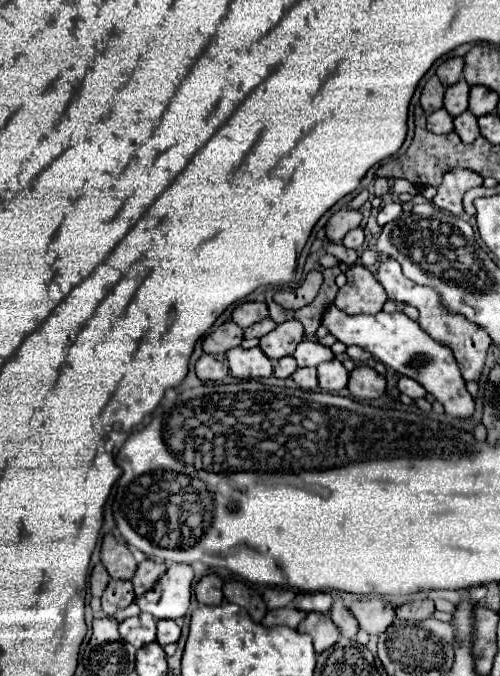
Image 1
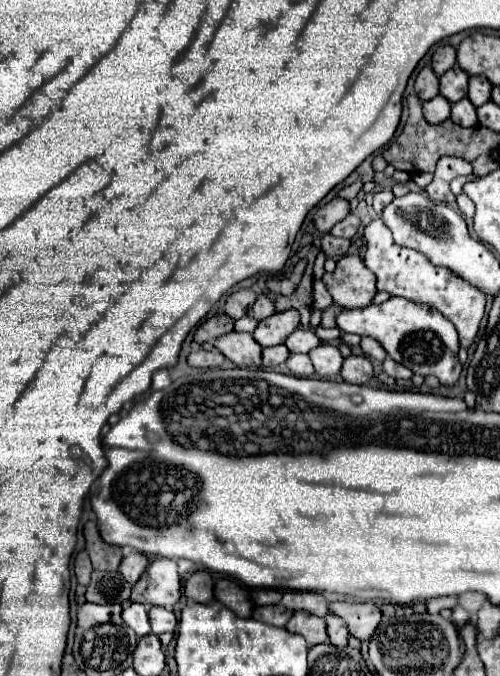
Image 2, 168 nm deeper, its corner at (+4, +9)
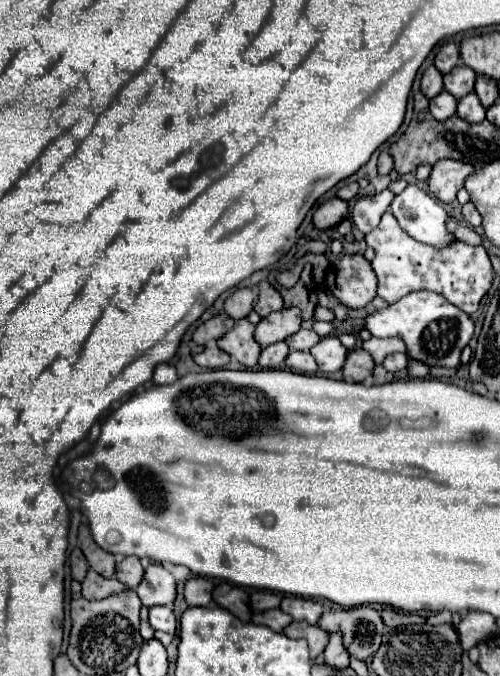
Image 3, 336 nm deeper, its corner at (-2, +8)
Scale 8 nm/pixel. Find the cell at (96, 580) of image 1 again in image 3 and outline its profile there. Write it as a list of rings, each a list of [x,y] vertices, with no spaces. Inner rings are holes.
[[[73,548],[73,552],[71,552],[71,556],[69,556],[69,564],[71,564],[71,578],[73,580],[83,580],[83,576],[87,574],[87,562],[85,562],[85,556],[83,556],[83,552],[79,550],[79,548]]]

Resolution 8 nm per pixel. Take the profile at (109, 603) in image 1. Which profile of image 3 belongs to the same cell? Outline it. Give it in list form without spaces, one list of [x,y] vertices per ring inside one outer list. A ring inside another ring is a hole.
[[[91,570],[87,572],[87,576],[85,576],[85,580],[81,584],[83,584],[81,596],[87,598],[87,600],[99,600],[103,596],[111,596],[115,592],[125,590],[125,586],[119,584],[119,580],[103,578],[103,576],[99,576],[97,572],[91,572]]]

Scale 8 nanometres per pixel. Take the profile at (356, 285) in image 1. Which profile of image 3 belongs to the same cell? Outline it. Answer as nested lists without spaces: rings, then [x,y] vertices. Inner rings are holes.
[[[345,254],[329,268],[327,288],[347,308],[365,308],[377,296],[377,276],[361,254]]]

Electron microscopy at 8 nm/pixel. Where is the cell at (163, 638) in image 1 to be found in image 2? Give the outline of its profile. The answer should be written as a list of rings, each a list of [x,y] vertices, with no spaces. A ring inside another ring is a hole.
[[[149,607],[149,621],[151,621],[151,633],[161,635],[163,631],[175,631],[177,619],[173,611],[165,607]]]

